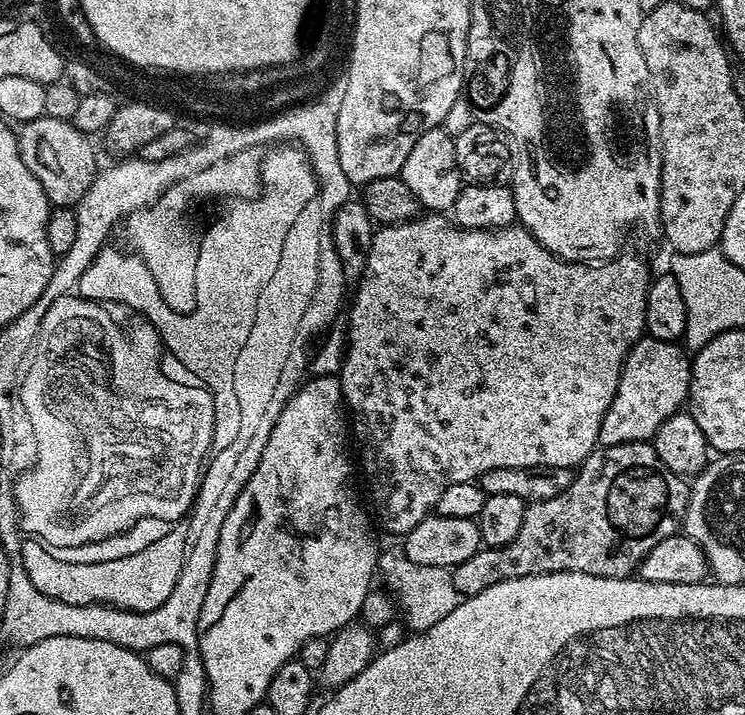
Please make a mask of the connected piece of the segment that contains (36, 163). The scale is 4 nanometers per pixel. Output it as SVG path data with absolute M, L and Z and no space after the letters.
M43 116L34 118L19 129L18 139L22 162L26 162L26 170L38 178L42 190L46 194L49 205L57 208L71 208L80 203L80 199L88 193L92 183L96 181L98 165L96 152L85 133L78 131L70 120L59 120Z

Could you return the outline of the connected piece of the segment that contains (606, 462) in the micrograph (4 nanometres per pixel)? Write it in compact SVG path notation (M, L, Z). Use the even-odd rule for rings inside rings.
M651 443L597 446L575 469L570 486L546 502L528 504L524 510L518 538L501 548L481 547L466 562L451 569L454 586L461 597L477 596L498 582L510 578L541 576L547 572L581 572L619 580L631 577L641 562L662 542L662 538L677 535L684 511L688 509L690 484L685 477L676 476L665 468Z

